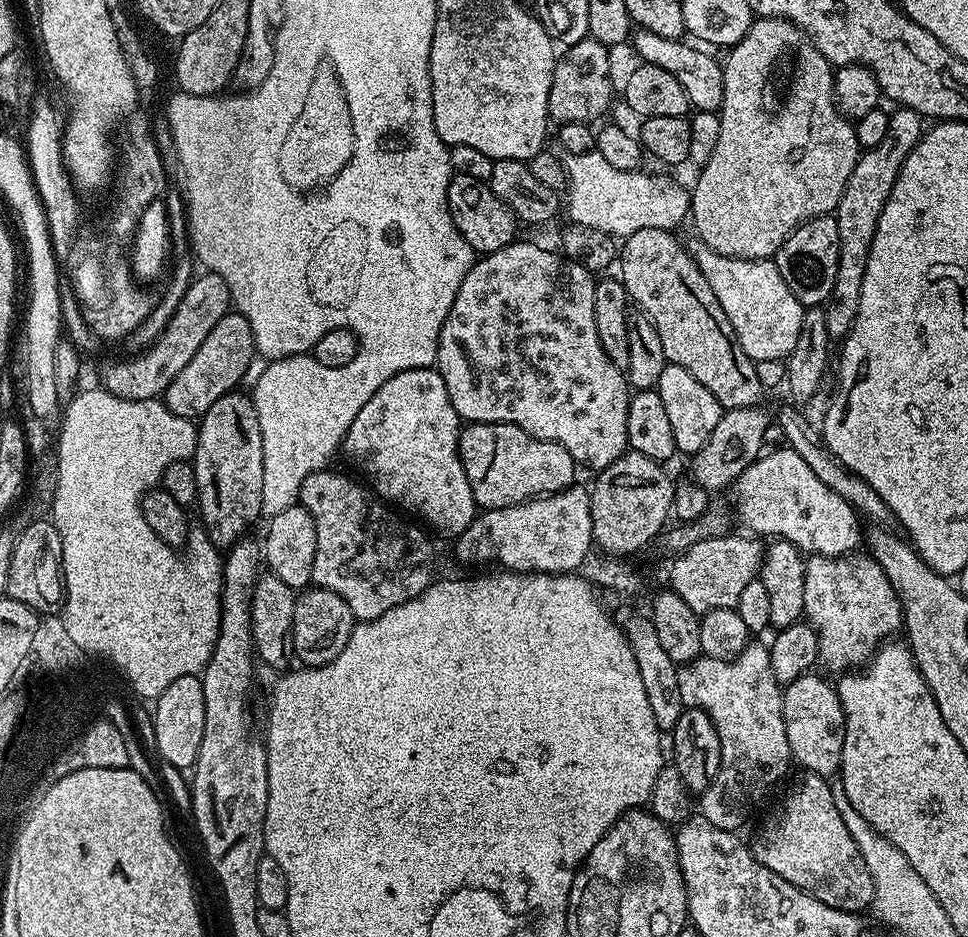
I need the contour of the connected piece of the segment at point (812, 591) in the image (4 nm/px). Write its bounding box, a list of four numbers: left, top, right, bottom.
[804,554,902,670]

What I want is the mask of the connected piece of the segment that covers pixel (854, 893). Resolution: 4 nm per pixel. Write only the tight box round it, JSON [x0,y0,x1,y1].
[750,771,876,912]

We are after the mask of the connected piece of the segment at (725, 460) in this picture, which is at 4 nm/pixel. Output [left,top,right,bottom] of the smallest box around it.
[691,406,770,494]

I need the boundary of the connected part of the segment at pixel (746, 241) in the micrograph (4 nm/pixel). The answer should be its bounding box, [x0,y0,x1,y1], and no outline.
[690,18,862,260]

